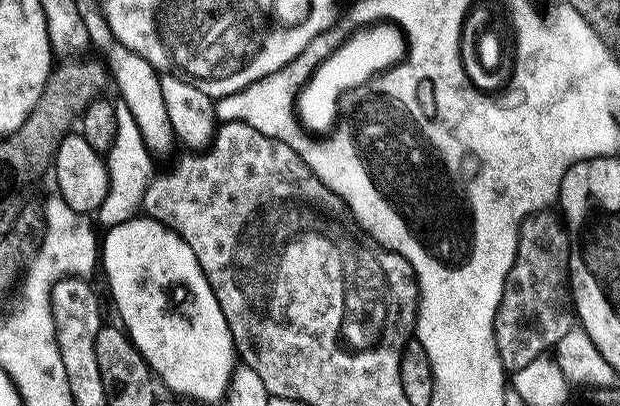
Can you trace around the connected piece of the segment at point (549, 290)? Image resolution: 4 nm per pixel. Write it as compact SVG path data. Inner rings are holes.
M554 209L537 210L519 226L519 239L503 285L503 301L495 314L495 343L504 371L520 370L554 351L561 336L576 322L571 293L571 236Z

